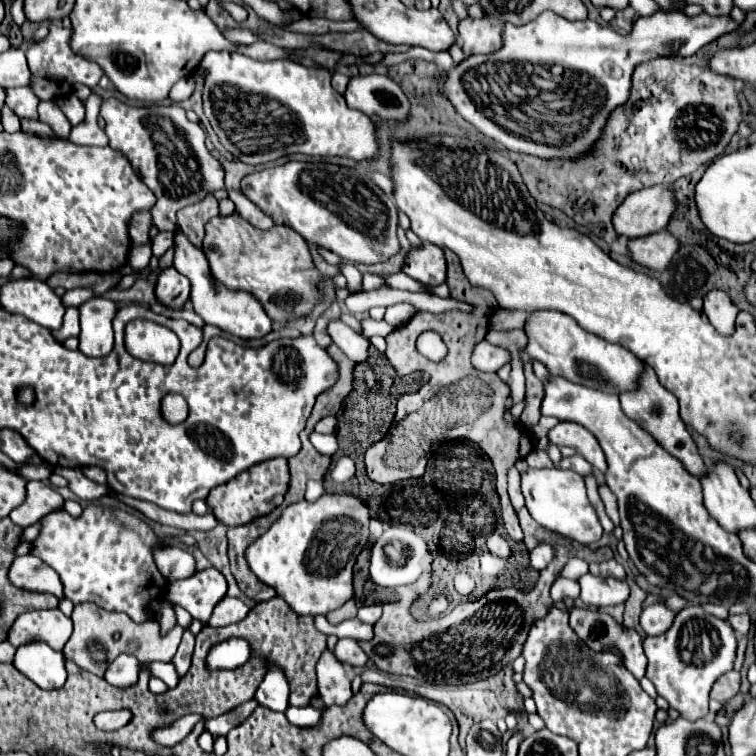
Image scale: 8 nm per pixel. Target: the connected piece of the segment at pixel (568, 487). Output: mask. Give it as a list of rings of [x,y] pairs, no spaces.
[[[529,469],[521,475],[521,489],[525,495],[525,505],[531,513],[531,517],[545,529],[551,529],[555,533],[561,533],[569,539],[575,539],[579,543],[591,545],[601,539],[603,527],[599,523],[599,517],[595,513],[595,507],[591,507],[587,493],[585,493],[585,481],[575,471],[563,471],[563,469]]]

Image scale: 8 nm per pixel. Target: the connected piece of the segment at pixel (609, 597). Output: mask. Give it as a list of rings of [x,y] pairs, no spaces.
[[[587,573],[579,579],[579,585],[581,585],[581,601],[587,607],[619,605],[625,603],[625,599],[629,597],[627,583],[617,579],[603,579]]]

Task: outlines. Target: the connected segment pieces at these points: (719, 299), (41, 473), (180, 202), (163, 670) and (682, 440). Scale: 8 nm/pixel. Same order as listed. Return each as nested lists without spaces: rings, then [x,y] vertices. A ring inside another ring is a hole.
[[[713,289],[703,297],[703,301],[705,301],[703,311],[709,317],[709,321],[715,325],[715,329],[721,335],[733,333],[733,323],[735,323],[735,317],[737,317],[739,309],[733,305],[729,295],[725,291]]]
[[[21,467],[19,471],[17,471],[21,477],[27,477],[29,481],[31,479],[39,479],[39,481],[47,481],[49,479],[49,475],[51,475],[51,471],[47,469],[47,467]]]
[[[107,99],[101,103],[101,117],[107,123],[105,133],[109,137],[109,147],[123,153],[143,183],[153,191],[157,201],[149,213],[151,225],[159,231],[175,231],[175,213],[181,207],[197,203],[205,195],[223,189],[223,165],[207,151],[205,131],[199,123],[187,119],[183,107],[131,107],[117,99]]]
[[[151,663],[149,669],[151,669],[151,675],[159,677],[167,687],[175,687],[179,683],[179,675],[173,663]]]
[[[645,365],[645,373],[641,377],[641,387],[637,391],[631,391],[631,393],[621,393],[621,407],[623,407],[623,413],[637,421],[637,425],[641,425],[641,429],[645,429],[667,453],[671,453],[673,457],[677,457],[683,467],[697,479],[701,479],[705,473],[707,473],[707,467],[697,451],[697,445],[695,441],[691,439],[683,419],[679,417],[679,403],[677,403],[677,397],[673,397],[673,393],[669,393],[665,387],[659,385],[657,381],[657,375],[649,369],[649,365]]]

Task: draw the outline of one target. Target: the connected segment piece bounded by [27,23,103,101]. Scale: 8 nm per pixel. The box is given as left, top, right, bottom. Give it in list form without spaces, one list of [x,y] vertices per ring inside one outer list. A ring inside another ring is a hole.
[[[51,23],[49,25],[49,35],[39,41],[39,43],[33,43],[27,51],[27,61],[29,61],[29,69],[33,73],[33,79],[31,79],[31,89],[35,91],[35,95],[45,101],[45,99],[53,99],[53,97],[61,97],[61,95],[67,95],[71,91],[71,85],[73,85],[73,79],[75,83],[83,83],[87,87],[95,87],[101,79],[101,67],[97,63],[91,63],[91,61],[85,61],[81,55],[75,55],[71,49],[69,49],[69,39],[71,39],[71,29],[65,29],[61,25],[55,25]],[[49,81],[59,81],[57,87],[47,87]]]

